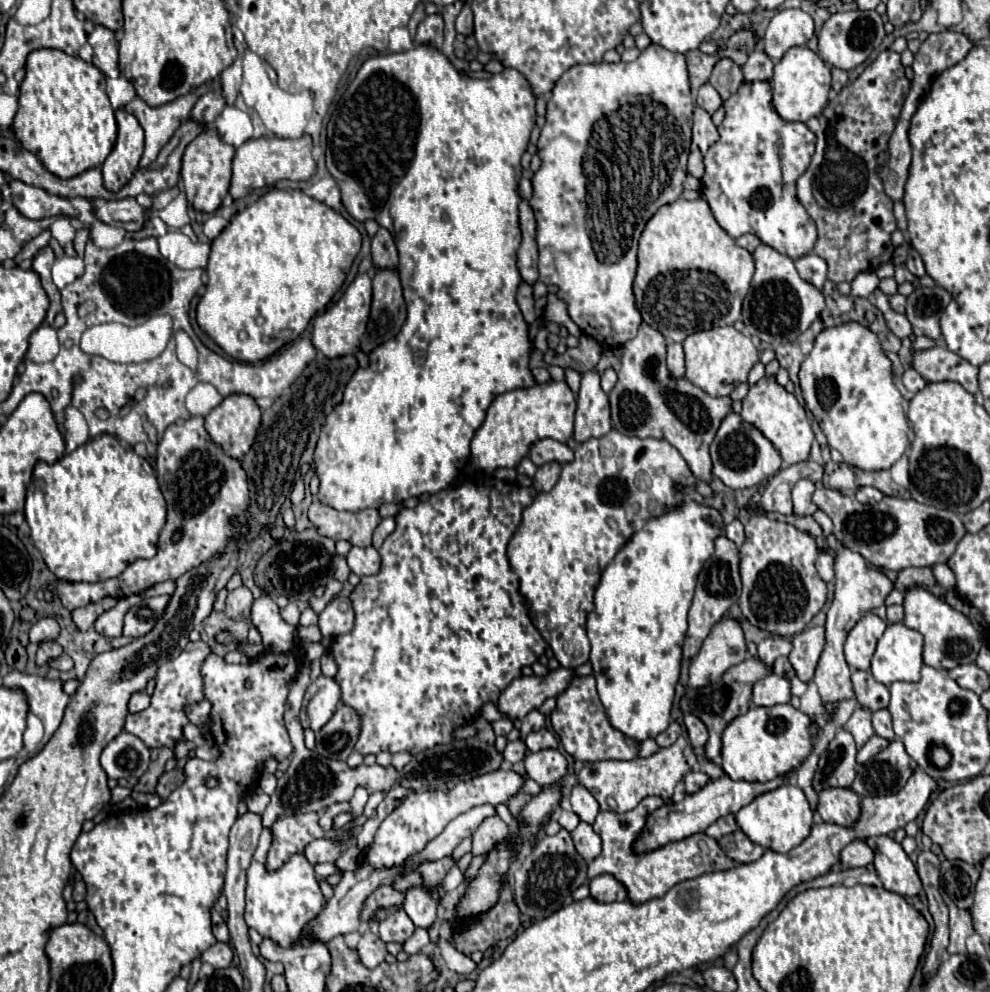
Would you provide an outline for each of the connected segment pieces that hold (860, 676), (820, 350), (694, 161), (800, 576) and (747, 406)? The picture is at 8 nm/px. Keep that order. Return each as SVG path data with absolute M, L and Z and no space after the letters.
M854 670L852 672L852 684L854 684L856 700L862 708L876 712L876 710L888 706L888 700L890 700L888 686L876 682L870 672Z
M858 322L824 330L800 368L800 386L830 448L836 448L846 464L862 470L888 470L902 492L909 490L912 482L908 449L914 436L907 417L910 400L904 402L894 386L892 364L882 352L876 334Z
M692 148L690 158L688 158L688 172L696 178L702 178L704 174L704 162L702 162L702 154L698 148Z
M760 507L754 510L750 522L746 528L746 540L740 548L740 578L742 578L742 596L740 596L740 610L742 614L758 628L764 628L768 632L780 634L780 636L792 636L806 628L806 624L818 614L818 610L826 602L826 584L816 572L816 558L818 558L818 546L816 540L808 532L798 530L792 524L770 520L766 511Z
M764 376L750 388L750 392L744 398L740 416L744 418L744 422L750 422L752 426L756 426L778 448L784 464L790 466L790 464L802 462L810 456L814 432L812 432L810 420L806 416L806 410L800 406L800 402L796 400L794 394L786 392L786 388L776 382L774 376L770 376L770 378Z

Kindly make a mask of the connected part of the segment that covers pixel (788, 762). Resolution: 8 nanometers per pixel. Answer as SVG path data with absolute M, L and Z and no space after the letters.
M776 704L770 708L750 706L750 710L742 716L736 716L722 734L722 768L732 780L746 780L746 782L774 780L802 766L802 762L812 754L818 734L820 734L820 726L808 714L800 712L792 704Z

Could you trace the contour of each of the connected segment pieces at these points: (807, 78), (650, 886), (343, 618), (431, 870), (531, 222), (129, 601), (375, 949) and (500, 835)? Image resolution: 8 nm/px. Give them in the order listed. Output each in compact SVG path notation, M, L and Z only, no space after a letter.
M794 46L784 54L784 58L776 64L772 76L772 90L774 90L774 108L784 120L792 122L806 122L812 116L818 116L828 102L830 92L830 66L820 60L816 52L806 46Z
M648 796L634 810L630 810L628 814L616 814L616 812L610 812L610 810L600 812L592 826L594 826L596 834L602 838L602 852L600 852L598 858L594 858L590 862L588 878L600 876L600 874L610 874L620 884L624 884L624 888L628 890L628 900L632 904L642 904L642 902L648 902L652 898L664 896L672 886L676 886L684 880L698 878L698 876L708 874L708 872L730 870L734 866L734 862L722 852L718 842L714 838L706 836L704 832L694 834L694 836L690 836L686 840L680 840L680 842L670 842L664 848L658 848L658 850L648 852L648 854L634 854L632 844L644 828L646 814L660 808L662 804L664 804L662 798Z
M334 596L328 606L318 614L318 628L324 638L334 638L338 634L350 632L354 626L354 610L350 598Z
M442 858L440 862L424 862L418 870L422 872L424 884L434 888L436 884L440 884L444 880L444 876L448 874L448 870L452 868L452 858Z
M522 200L520 206L520 230L522 230L522 244L518 248L518 270L524 282L534 284L538 280L538 246L536 246L536 220L534 212L528 206L528 200Z
M132 594L132 596L126 596L126 598L118 598L118 604L110 610L106 610L94 624L94 628L108 636L108 638L116 638L116 636L122 636L122 624L124 624L124 614L128 612L130 606L138 604L142 600L142 594Z
M362 928L360 934L360 942L356 946L360 960L366 968L376 968L380 962L384 962L386 958L386 944L378 938L378 934L374 932L374 928Z
M488 816L472 836L472 854L480 856L488 852L496 842L508 836L508 826L498 816Z

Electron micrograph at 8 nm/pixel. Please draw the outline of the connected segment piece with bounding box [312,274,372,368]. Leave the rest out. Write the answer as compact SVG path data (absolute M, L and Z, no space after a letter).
M358 274L354 278L354 282L346 288L342 298L314 318L312 346L316 350L320 350L326 358L356 354L356 358L359 358L359 365L362 368L367 368L369 358L360 350L360 338L366 330L366 322L368 322L368 314L370 314L370 302L372 302L372 278L368 274Z

